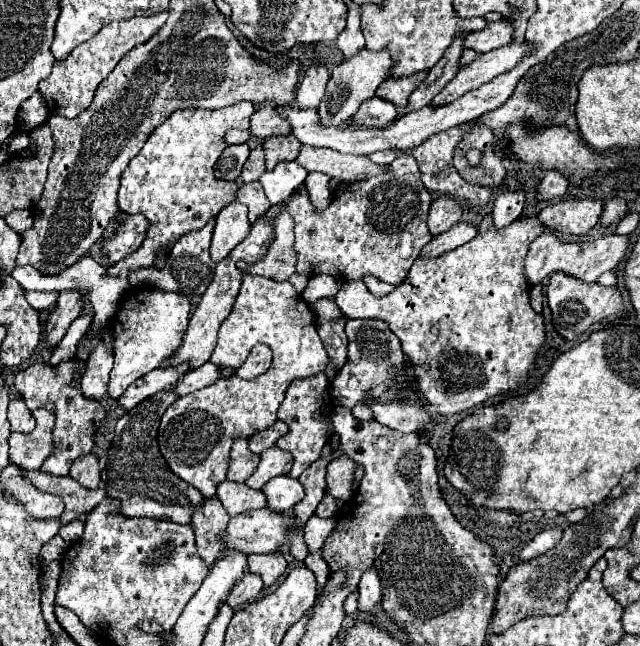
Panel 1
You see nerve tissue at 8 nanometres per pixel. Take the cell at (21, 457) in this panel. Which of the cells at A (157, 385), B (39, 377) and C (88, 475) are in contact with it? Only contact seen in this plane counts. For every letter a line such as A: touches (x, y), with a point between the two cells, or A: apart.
A: apart
B: touches (52, 430)
C: apart

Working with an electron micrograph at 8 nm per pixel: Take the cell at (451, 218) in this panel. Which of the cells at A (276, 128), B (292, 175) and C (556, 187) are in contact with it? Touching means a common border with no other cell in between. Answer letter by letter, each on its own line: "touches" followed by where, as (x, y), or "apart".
A: apart
B: apart
C: apart

